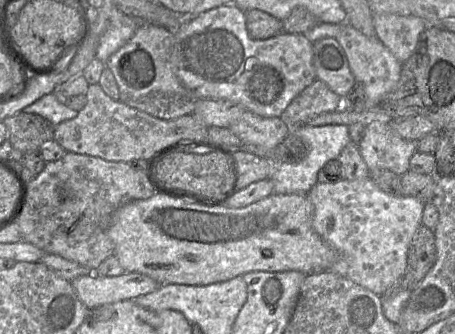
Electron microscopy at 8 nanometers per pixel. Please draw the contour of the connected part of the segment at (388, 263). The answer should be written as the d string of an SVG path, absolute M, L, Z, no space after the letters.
M366 177L317 183L308 193L314 208L313 228L341 256L330 270L382 296L403 279L412 237L422 225L425 202L382 191Z

